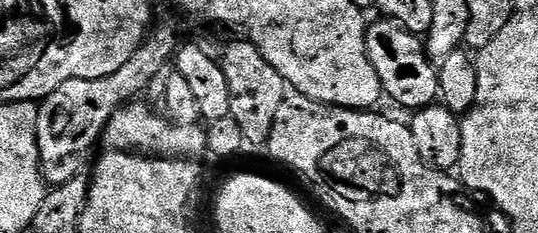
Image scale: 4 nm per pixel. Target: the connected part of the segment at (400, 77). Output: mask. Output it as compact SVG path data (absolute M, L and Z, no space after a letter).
M388 20L370 21L365 31L365 51L375 68L375 72L381 81L381 89L393 102L406 106L409 112L422 110L424 106L432 106L438 101L439 91L437 88L438 67L431 61L424 41L418 35L407 32L398 22Z

